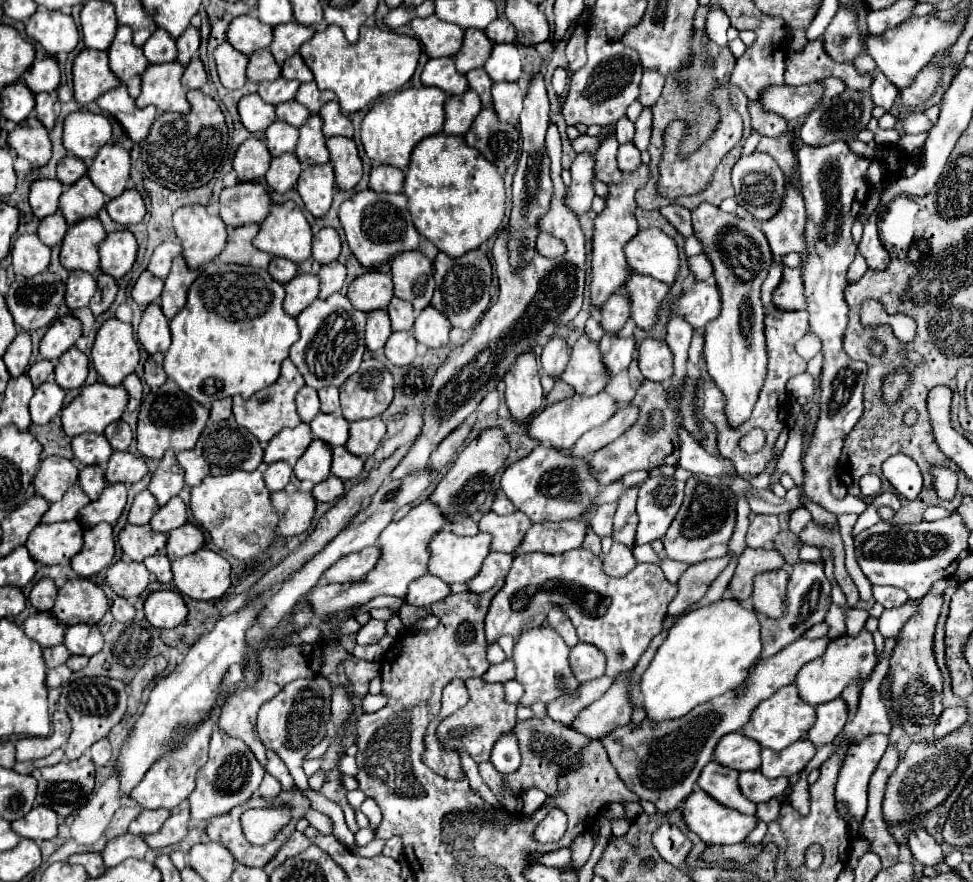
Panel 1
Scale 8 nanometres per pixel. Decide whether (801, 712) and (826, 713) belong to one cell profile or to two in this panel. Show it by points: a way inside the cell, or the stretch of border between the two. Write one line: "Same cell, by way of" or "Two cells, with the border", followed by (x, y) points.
Two cells, with the border (807, 738), (808, 731), (816, 722), (815, 706)

